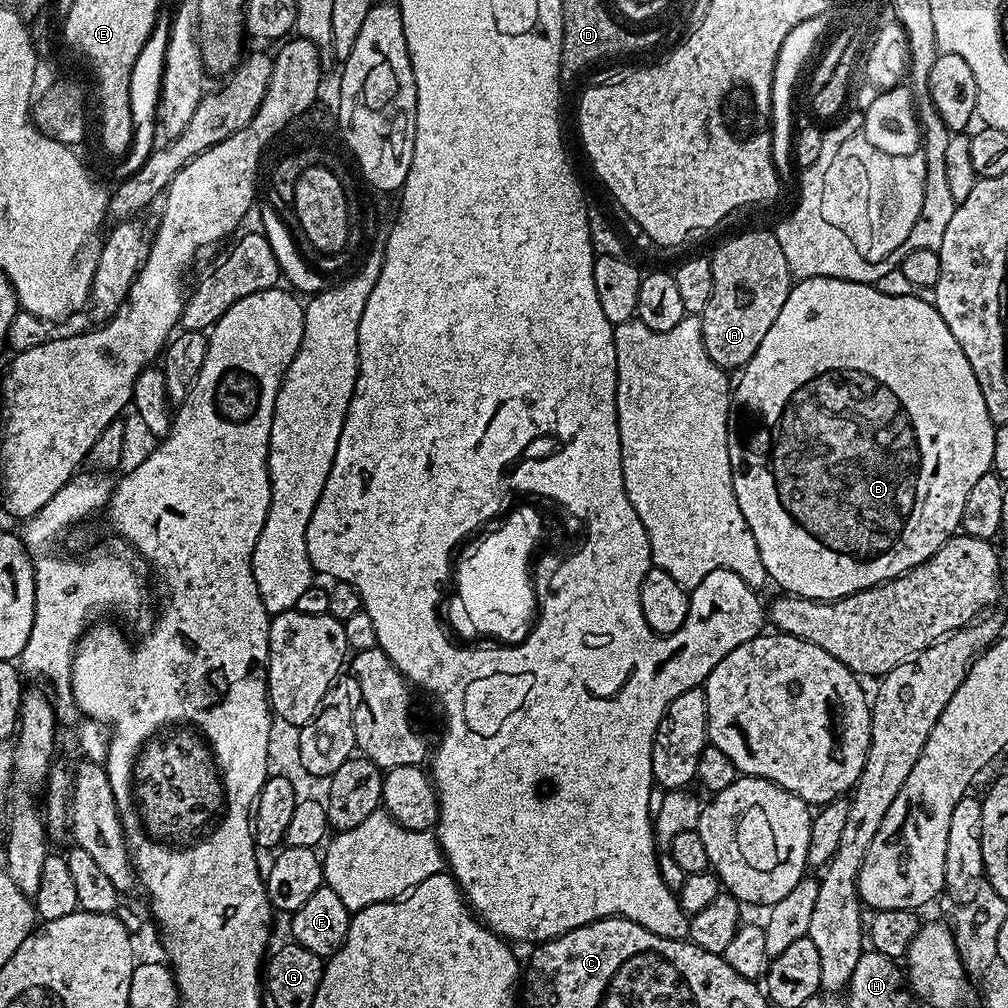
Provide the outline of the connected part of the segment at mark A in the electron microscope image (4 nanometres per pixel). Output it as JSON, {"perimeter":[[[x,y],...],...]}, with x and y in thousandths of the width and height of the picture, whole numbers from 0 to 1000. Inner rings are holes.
{"perimeter":[[[766,228],[734,230],[724,235],[719,242],[712,243],[704,257],[708,268],[708,292],[704,292],[704,300],[696,312],[696,335],[700,351],[704,351],[707,359],[716,366],[734,367],[744,359],[744,355],[748,355],[752,343],[756,343],[756,335],[760,335],[764,323],[768,323],[768,315],[772,315],[776,304],[780,304],[788,275],[780,264],[780,252],[776,252],[776,244],[772,244],[772,236]]]}

